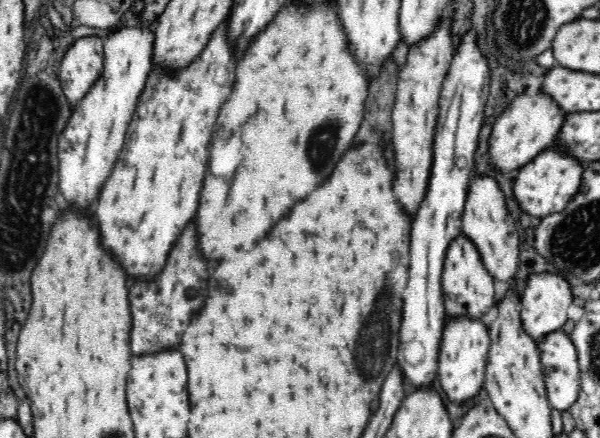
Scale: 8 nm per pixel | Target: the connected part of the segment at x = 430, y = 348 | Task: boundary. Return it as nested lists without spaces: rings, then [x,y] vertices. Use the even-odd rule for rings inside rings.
[[[470,26],[459,38],[452,53],[447,75],[442,81],[438,103],[438,120],[433,142],[433,161],[426,194],[412,217],[410,227],[409,283],[405,289],[403,323],[401,323],[401,365],[408,390],[433,385],[437,375],[439,342],[446,320],[441,283],[443,262],[450,241],[462,231],[467,186],[474,173],[475,153],[484,121],[485,105],[490,96],[491,66],[479,46],[477,28]]]

